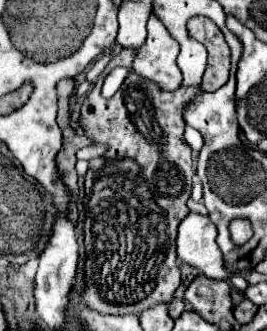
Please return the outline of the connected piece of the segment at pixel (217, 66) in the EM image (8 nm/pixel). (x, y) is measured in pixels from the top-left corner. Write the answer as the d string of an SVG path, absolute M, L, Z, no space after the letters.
M195 16L187 22L189 35L206 46L209 52L209 60L199 88L181 86L175 92L163 92L153 82L129 74L123 82L123 88L117 90L113 98L101 96L101 84L107 72L111 72L117 66L125 66L131 70L133 52L121 50L107 68L99 74L97 82L93 84L91 92L87 94L83 106L81 106L81 118L79 124L85 130L85 136L93 144L105 144L107 152L99 158L89 160L89 170L85 174L85 276L87 276L87 290L83 294L85 304L99 312L99 314L141 314L147 308L153 308L155 304L169 304L173 300L175 290L181 284L181 272L179 272L179 260L175 252L175 236L177 236L177 224L183 220L183 216L189 214L187 200L191 198L191 148L183 140L185 120L183 120L183 108L191 102L191 96L198 91L213 92L221 88L229 78L229 46L217 28L209 18Z

